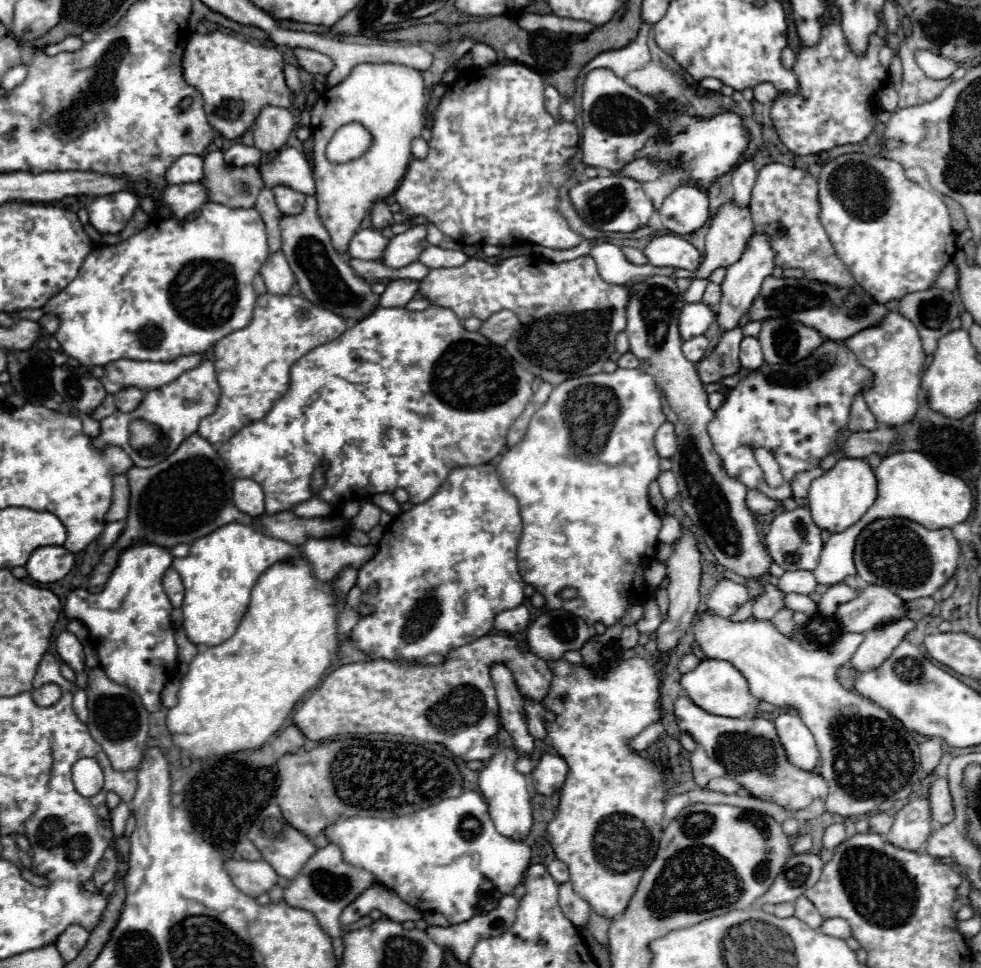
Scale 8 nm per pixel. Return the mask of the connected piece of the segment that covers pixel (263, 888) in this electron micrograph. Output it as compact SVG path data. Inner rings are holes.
M231 858L225 862L225 868L231 874L233 884L251 898L257 898L257 896L269 892L279 880L277 872L265 860L249 862L249 860Z

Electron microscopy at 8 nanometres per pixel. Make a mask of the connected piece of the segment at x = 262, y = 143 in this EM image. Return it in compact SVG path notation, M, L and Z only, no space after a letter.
M310 92L305 109L300 116L293 116L291 110L279 106L267 106L255 120L255 146L263 152L273 152L285 146L289 134L297 126L310 126L311 110L319 94Z

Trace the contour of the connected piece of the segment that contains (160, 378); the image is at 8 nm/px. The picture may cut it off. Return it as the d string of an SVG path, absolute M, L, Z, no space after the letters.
M191 354L191 356L181 356L173 362L135 362L135 360L115 360L115 362L109 362L105 366L105 376L101 378L103 386L107 392L115 394L127 386L135 386L135 388L143 388L145 392L151 390L151 388L161 388L163 384L169 384L171 380L179 378L183 372L195 368L199 362L203 360L201 354Z

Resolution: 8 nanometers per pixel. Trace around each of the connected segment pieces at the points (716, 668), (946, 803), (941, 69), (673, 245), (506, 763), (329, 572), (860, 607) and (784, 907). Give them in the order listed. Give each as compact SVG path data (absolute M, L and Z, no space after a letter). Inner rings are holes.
M701 660L701 664L693 670L683 674L681 678L681 686L685 690L685 694L703 710L717 714L717 716L731 716L731 718L743 718L743 716L751 716L759 712L759 700L755 700L755 696L751 696L749 686L745 676L729 662L725 660Z
M937 778L931 784L929 804L931 804L931 820L935 822L935 826L945 826L953 820L955 810L949 794L949 782L945 778Z
M915 50L915 62L929 78L935 78L935 80L949 78L959 66L957 60L951 60L951 58L945 58L927 50Z
M677 234L653 236L651 242L643 248L643 254L653 266L673 266L673 268L697 270L701 264L699 250L689 240Z
M497 738L491 740L491 756L483 770L479 772L479 788L489 804L489 814L495 828L513 840L523 840L525 834L531 830L531 784L529 778L517 772L515 764L519 754L515 748L505 748Z
M309 538L301 546L301 552L313 564L317 578L327 582L347 566L359 570L367 560L371 560L371 556L375 556L377 546L373 546L373 544L355 546L355 544L339 540L339 538L329 538L329 540Z
M869 586L835 612L835 620L843 632L869 632L877 626L901 620L907 616L907 602L895 596L889 588Z
M765 904L763 912L779 916L779 918L789 918L793 916L793 904Z

